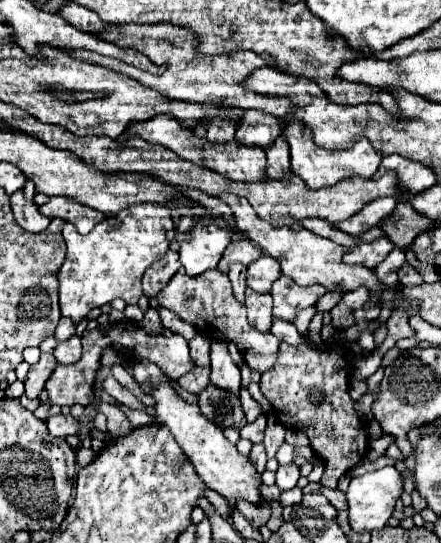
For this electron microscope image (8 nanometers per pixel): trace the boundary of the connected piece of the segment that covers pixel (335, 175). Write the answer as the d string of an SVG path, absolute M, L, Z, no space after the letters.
M291 121L291 125L287 125L281 135L289 145L293 175L301 177L309 189L331 187L337 181L351 177L351 175L359 175L359 177L369 179L379 169L379 163L381 163L381 153L377 153L367 139L357 141L351 149L345 149L345 151L329 151L323 147L317 147L313 137L311 137L311 131L305 125L299 125L297 121Z

